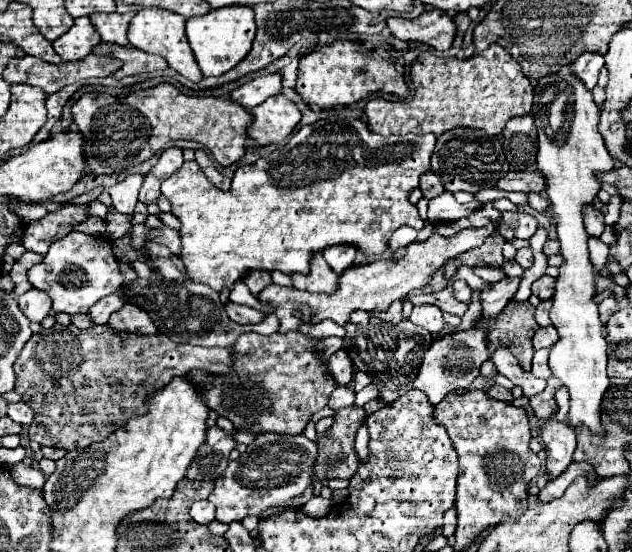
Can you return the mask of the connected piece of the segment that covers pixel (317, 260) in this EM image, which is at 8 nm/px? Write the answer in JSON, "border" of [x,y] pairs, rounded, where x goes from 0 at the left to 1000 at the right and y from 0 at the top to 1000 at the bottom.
{"border":[[[500,460],[491,475],[494,489],[487,500],[481,496],[462,496],[465,522],[484,525],[484,529],[509,529],[509,533],[525,533],[532,529],[535,518],[535,496],[516,478],[509,460]]]}

